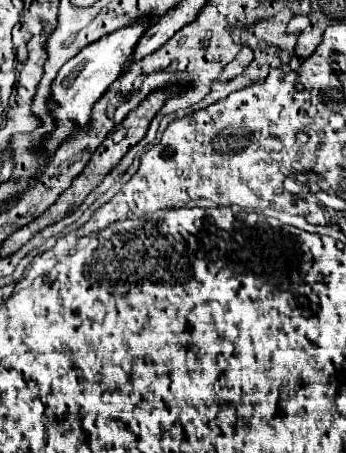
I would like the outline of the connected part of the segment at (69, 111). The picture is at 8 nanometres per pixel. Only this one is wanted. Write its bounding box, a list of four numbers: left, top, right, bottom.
[43,19,149,155]

